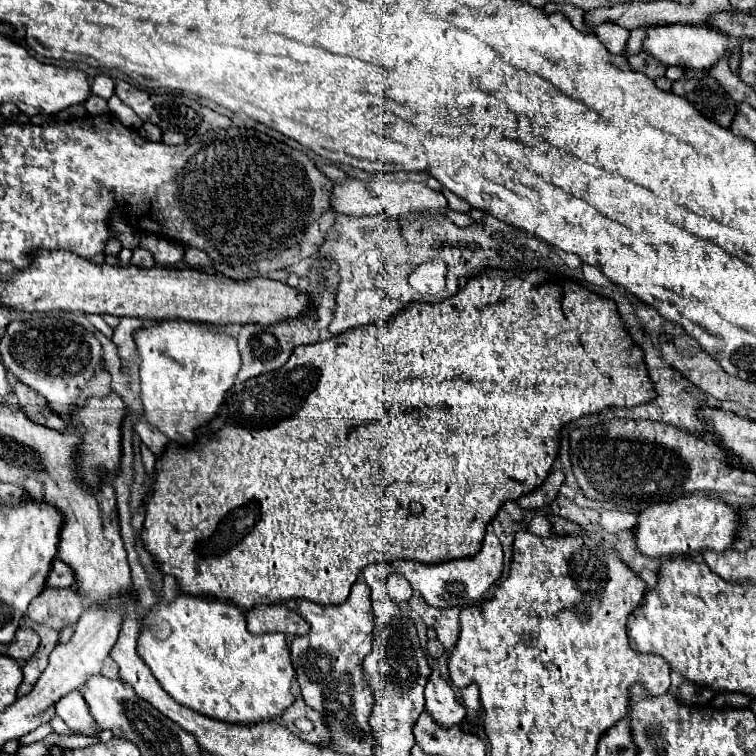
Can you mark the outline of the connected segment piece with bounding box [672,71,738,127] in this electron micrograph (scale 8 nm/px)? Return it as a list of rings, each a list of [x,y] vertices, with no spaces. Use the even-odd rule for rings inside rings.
[[[708,71],[698,73],[698,77],[684,77],[676,81],[672,85],[672,93],[688,99],[704,117],[722,127],[730,127],[738,113],[738,103],[708,75]]]

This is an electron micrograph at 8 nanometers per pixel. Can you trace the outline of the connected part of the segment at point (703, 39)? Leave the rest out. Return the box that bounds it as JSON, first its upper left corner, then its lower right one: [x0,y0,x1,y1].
[644,23,730,69]

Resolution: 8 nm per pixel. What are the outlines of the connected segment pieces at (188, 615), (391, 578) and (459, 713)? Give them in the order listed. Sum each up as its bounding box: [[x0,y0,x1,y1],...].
[[138,593,294,723],[386,573,412,603],[426,669,466,727]]

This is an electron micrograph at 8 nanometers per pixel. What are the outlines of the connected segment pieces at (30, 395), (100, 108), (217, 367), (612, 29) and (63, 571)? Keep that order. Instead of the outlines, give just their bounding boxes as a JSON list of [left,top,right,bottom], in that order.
[[14,381,66,431],[84,95,108,115],[134,321,240,445],[594,23,630,53],[48,559,74,587]]

